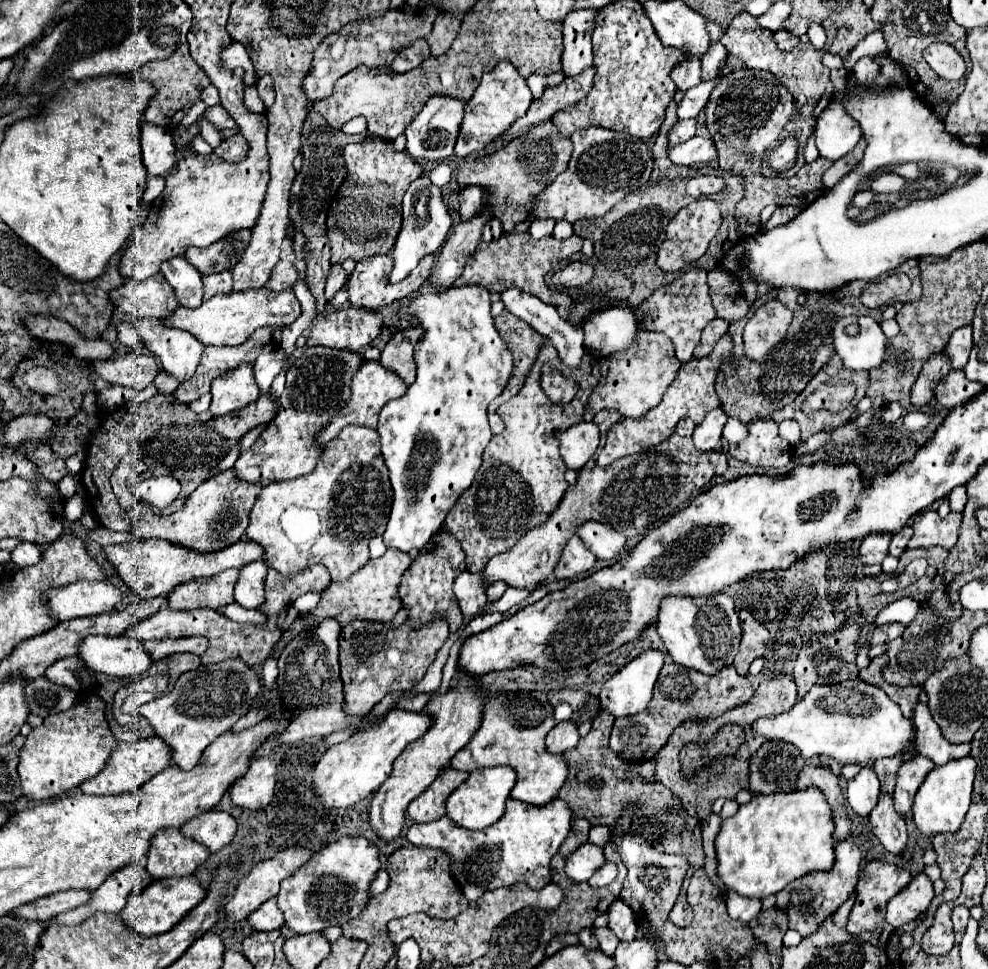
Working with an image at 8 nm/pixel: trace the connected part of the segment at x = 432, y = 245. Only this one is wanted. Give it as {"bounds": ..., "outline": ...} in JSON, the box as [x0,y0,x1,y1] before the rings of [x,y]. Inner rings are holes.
{"bounds":[389,176,451,282],"outline":[[[427,176],[417,178],[405,198],[403,198],[403,228],[401,234],[397,238],[397,244],[393,248],[393,260],[395,260],[395,268],[389,274],[389,282],[399,282],[401,278],[405,278],[425,254],[437,254],[441,244],[445,242],[449,230],[451,230],[451,216],[449,210],[443,202],[443,190],[441,186],[435,186]]]}

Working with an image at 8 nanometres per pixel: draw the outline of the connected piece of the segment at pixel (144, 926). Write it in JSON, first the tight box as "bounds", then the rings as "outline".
{"bounds":[119,876,205,936],"outline":[[[195,876],[153,880],[149,886],[145,886],[145,890],[139,890],[129,896],[125,908],[119,912],[119,918],[123,920],[125,926],[129,926],[141,936],[157,936],[169,932],[203,898],[205,898],[205,888],[199,884]]]}

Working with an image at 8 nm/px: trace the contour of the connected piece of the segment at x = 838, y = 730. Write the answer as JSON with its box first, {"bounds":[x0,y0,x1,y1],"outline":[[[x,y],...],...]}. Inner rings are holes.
{"bounds":[751,678,915,766],"outline":[[[859,678],[839,684],[817,684],[803,700],[797,700],[793,708],[777,716],[759,718],[751,730],[767,740],[783,740],[797,746],[801,754],[805,754],[805,760],[825,754],[843,764],[865,766],[877,758],[895,756],[901,750],[907,750],[909,756],[915,754],[915,748],[911,746],[915,740],[913,724],[903,718],[899,706],[883,694],[883,690],[869,686]]]}

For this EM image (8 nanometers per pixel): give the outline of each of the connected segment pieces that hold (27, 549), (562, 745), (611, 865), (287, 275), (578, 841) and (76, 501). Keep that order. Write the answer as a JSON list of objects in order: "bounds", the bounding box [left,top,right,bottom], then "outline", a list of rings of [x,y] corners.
[{"bounds":[11,540,41,568],"outline":[[[25,540],[11,552],[11,562],[21,568],[29,564],[37,564],[39,558],[41,558],[41,546],[33,542],[25,542]]]},{"bounds":[547,720,579,754],"outline":[[[571,720],[555,724],[547,734],[547,750],[549,750],[549,754],[563,754],[563,752],[571,750],[573,746],[577,746],[577,742],[579,742],[577,724],[571,722]]]},{"bounds":[589,862,617,886],"outline":[[[605,862],[605,864],[601,866],[601,870],[597,870],[597,872],[589,878],[589,884],[591,884],[591,886],[607,886],[607,884],[611,884],[611,882],[615,880],[615,876],[617,876],[617,866],[615,866],[615,862]]]},{"bounds":[267,240,299,292],"outline":[[[283,240],[283,252],[281,252],[281,260],[277,262],[277,266],[271,272],[271,278],[267,280],[267,288],[273,292],[281,292],[281,290],[289,290],[295,286],[299,272],[295,268],[295,250],[291,240]]]},{"bounds":[559,818,591,856],"outline":[[[585,818],[573,820],[571,832],[569,832],[569,836],[565,838],[565,842],[561,844],[559,854],[561,854],[561,856],[569,856],[573,850],[577,850],[581,844],[585,844],[585,842],[589,840],[589,830],[591,830],[591,822],[589,822],[589,820],[585,820]]]},{"bounds":[63,494,85,522],"outline":[[[75,494],[75,496],[71,496],[71,498],[67,498],[67,500],[65,500],[63,518],[65,518],[67,522],[77,522],[77,520],[81,518],[83,510],[85,510],[83,500],[81,500],[81,496],[77,496],[77,494]]]}]

